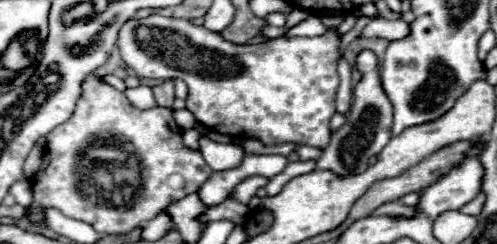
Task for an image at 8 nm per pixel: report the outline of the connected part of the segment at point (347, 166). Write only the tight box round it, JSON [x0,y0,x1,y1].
[317,50,393,176]

